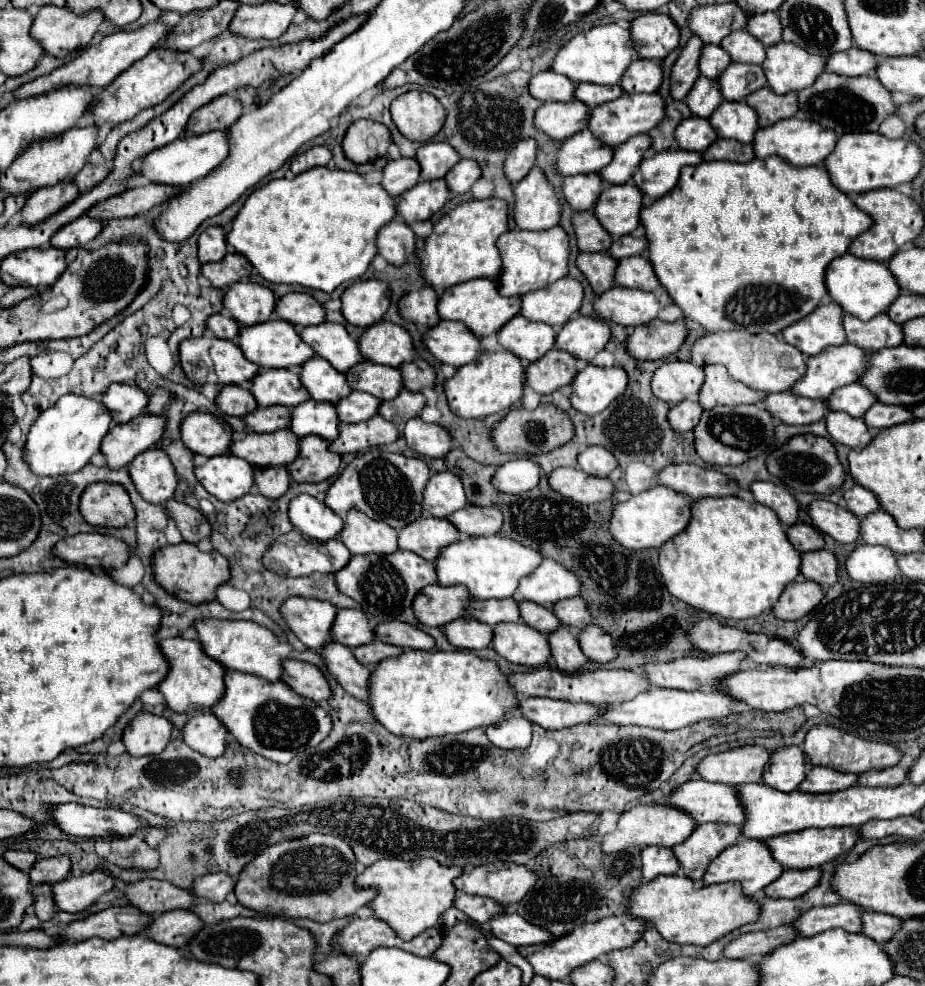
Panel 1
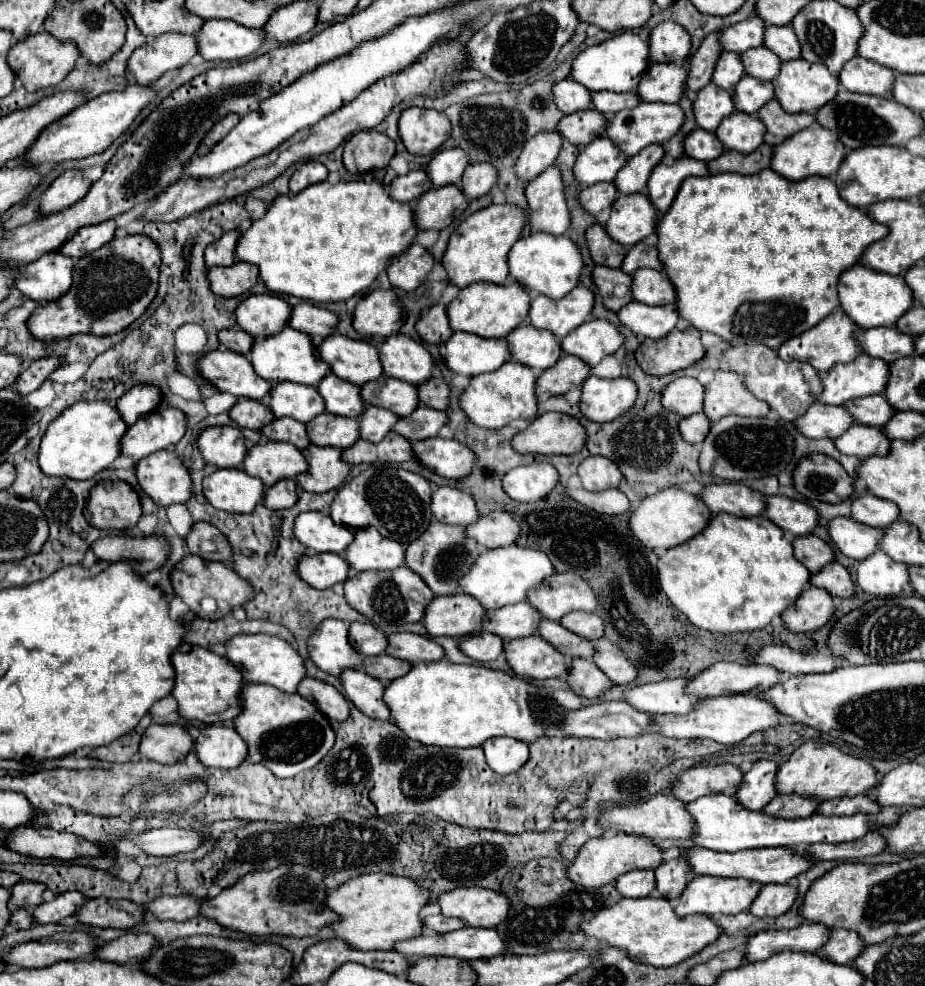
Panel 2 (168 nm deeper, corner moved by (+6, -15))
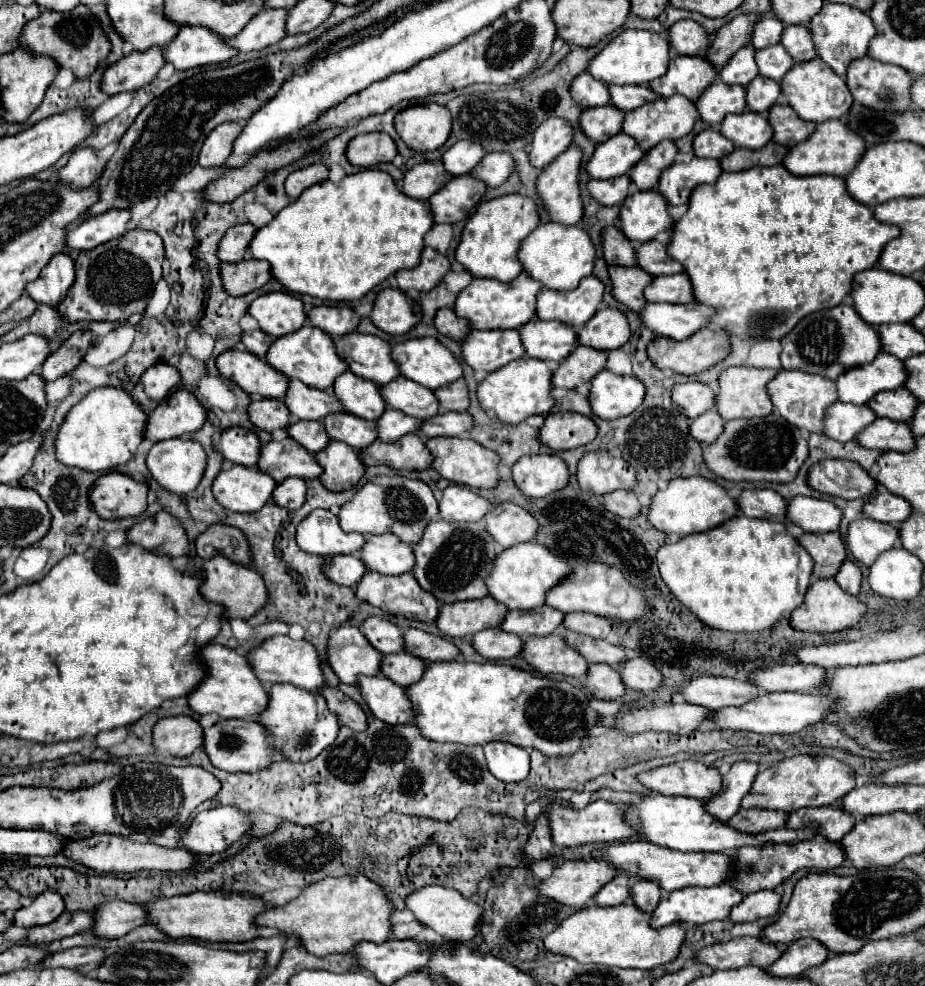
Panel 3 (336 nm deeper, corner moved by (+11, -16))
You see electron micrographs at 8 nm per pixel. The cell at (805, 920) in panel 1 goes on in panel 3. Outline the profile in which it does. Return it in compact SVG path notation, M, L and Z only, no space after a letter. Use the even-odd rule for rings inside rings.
M744 936L744 938L734 938L730 942L706 946L694 954L694 960L710 966L712 970L730 970L730 968L736 970L744 966L768 968L778 960L780 954L782 948L764 942L760 938Z

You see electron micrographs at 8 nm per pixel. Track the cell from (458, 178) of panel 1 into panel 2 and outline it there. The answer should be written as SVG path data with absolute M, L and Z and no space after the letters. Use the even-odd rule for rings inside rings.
M473 163L465 169L465 175L457 183L461 193L471 201L483 197L497 181L497 171L489 163Z

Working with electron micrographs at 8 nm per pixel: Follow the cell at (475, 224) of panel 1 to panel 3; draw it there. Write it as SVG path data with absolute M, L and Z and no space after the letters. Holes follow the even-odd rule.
M508 194L508 196L498 196L494 200L486 200L476 208L472 218L466 222L462 240L456 248L456 260L476 278L514 280L524 270L518 258L520 242L538 224L540 224L538 204L524 194Z

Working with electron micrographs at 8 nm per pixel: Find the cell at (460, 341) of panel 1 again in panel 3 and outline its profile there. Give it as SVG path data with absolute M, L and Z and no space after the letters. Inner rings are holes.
M472 330L462 344L464 360L474 370L494 372L524 356L518 330Z

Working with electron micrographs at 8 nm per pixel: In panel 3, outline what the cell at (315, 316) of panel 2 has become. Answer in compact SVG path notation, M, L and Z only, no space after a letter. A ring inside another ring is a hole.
M316 306L308 312L308 322L330 336L344 336L358 328L360 314L350 306Z

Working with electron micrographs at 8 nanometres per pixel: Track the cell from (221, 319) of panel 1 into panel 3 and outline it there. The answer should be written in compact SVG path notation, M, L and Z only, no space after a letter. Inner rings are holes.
M254 330L254 332L244 332L242 334L242 344L246 346L248 352L256 354L258 358L264 358L266 356L266 352L268 352L268 348L270 348L272 342L274 342L272 336L268 336L262 330Z

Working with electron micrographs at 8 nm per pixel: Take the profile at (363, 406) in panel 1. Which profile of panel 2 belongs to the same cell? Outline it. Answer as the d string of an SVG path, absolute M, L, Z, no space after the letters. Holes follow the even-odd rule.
M367 407L363 411L363 415L359 417L359 435L361 435L361 439L377 443L391 431L391 427L395 425L397 419L399 417L387 409Z

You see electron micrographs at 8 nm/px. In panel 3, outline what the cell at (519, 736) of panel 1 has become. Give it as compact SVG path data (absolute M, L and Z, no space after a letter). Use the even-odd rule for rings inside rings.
M488 742L484 754L490 772L502 782L520 782L530 772L530 756L524 748L508 742Z

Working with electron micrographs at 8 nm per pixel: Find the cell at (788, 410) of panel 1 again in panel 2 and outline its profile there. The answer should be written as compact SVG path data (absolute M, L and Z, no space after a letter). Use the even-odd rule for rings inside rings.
M813 403L805 415L793 421L795 429L809 439L835 439L853 425L853 419L843 407Z

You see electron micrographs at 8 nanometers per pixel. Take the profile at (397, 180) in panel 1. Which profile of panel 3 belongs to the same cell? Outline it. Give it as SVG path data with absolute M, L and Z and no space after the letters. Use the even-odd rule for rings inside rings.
M440 160L438 162L422 162L404 174L402 190L412 198L428 200L448 180L450 180L450 176L444 170L444 164Z

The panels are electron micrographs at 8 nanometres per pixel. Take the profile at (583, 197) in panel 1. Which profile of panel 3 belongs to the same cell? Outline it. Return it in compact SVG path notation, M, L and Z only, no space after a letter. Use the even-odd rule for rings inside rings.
M616 176L612 180L590 180L588 190L592 198L596 198L604 206L614 206L624 202L624 198L630 194L630 176Z

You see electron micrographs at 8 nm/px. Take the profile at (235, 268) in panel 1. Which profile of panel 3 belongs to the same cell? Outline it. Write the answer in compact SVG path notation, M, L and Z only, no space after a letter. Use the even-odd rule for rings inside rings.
M242 260L236 264L222 264L224 288L232 296L244 296L256 288L262 288L270 278L270 264L264 260Z

